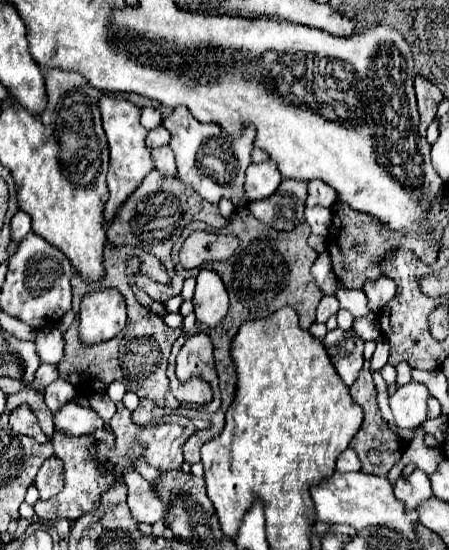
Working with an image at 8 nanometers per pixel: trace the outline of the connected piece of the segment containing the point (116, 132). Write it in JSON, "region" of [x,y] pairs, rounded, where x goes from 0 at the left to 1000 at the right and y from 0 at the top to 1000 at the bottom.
{"region":[[[232,173],[218,184],[227,220],[232,220],[232,238],[241,249],[241,267],[245,267],[245,311],[241,311],[241,344],[245,344],[245,362],[232,380],[236,405],[254,395],[254,387],[272,376],[272,369],[290,358],[290,351],[312,336],[312,329],[343,307],[343,289],[334,282],[334,271],[325,267],[321,253],[330,238],[312,227],[312,198],[267,176],[245,176]]]}

